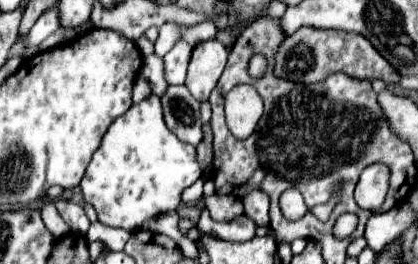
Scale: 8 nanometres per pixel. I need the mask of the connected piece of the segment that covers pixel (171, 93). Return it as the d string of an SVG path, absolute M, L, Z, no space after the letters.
M185 85L167 87L161 95L163 117L171 133L175 133L181 141L197 145L203 139L201 119L199 119L199 101L191 97Z

